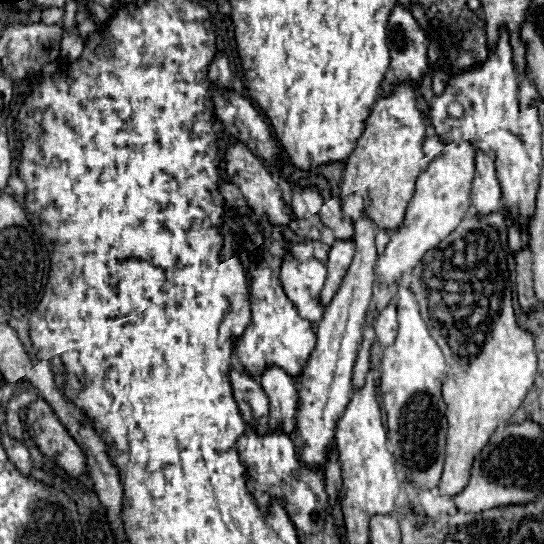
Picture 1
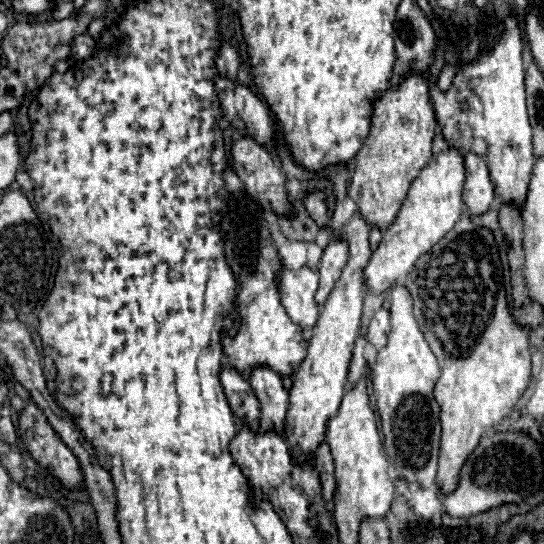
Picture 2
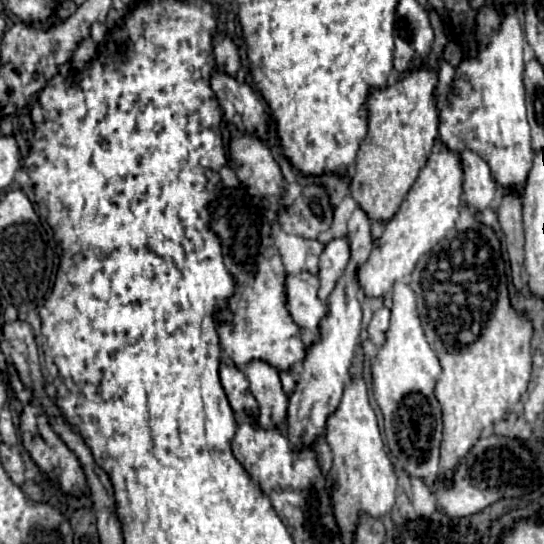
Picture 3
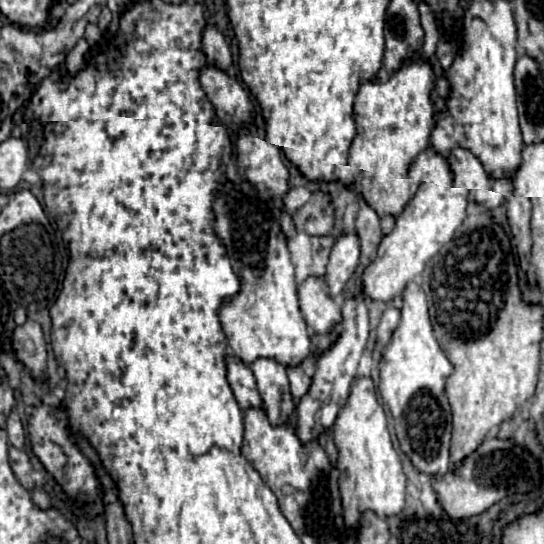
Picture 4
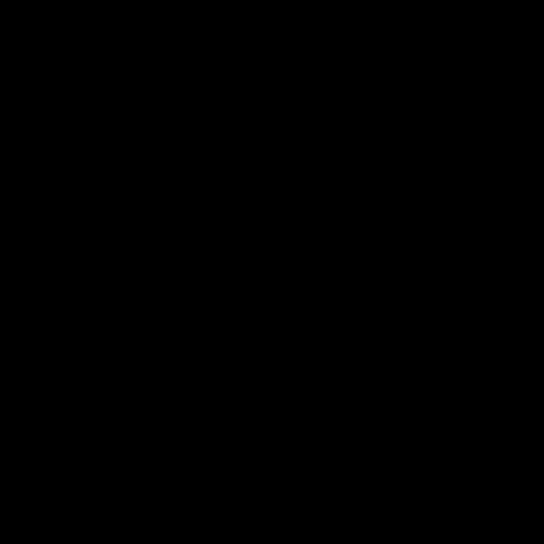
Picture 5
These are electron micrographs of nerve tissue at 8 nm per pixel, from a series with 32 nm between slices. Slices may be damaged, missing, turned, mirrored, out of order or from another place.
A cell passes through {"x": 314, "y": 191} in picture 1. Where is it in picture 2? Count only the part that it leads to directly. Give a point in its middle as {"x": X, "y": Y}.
{"x": 315, "y": 202}

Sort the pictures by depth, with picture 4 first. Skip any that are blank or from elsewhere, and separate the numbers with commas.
4, 3, 2, 1

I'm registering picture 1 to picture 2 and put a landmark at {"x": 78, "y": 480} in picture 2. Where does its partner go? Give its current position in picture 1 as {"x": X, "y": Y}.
{"x": 86, "y": 476}

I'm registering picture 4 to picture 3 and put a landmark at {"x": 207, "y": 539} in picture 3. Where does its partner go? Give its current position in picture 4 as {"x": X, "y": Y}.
{"x": 215, "y": 540}

